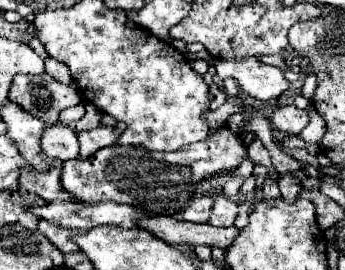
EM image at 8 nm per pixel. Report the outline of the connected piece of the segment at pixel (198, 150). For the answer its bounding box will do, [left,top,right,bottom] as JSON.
[62,126,246,216]

